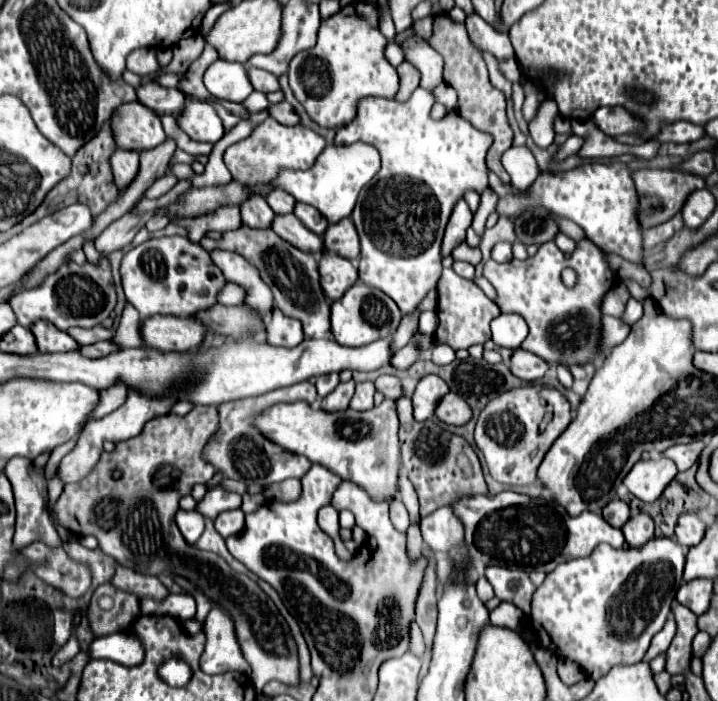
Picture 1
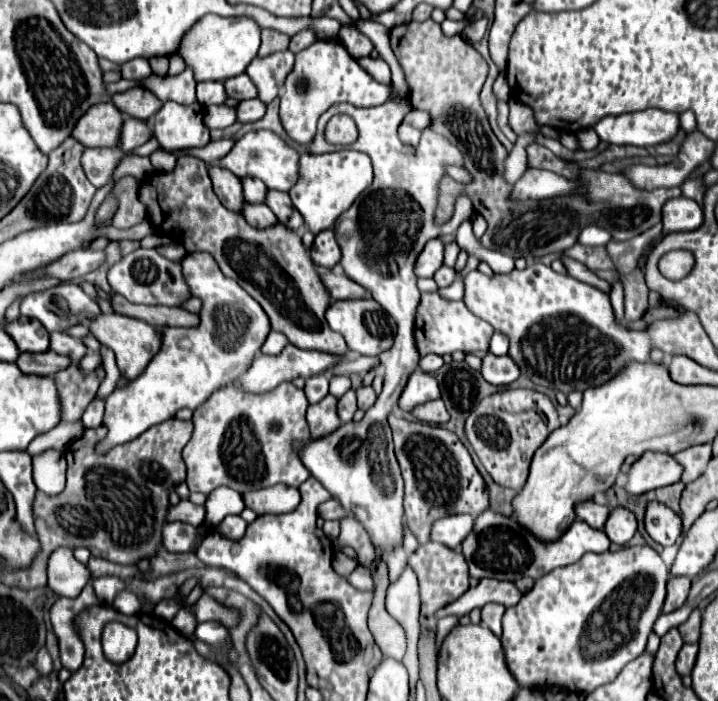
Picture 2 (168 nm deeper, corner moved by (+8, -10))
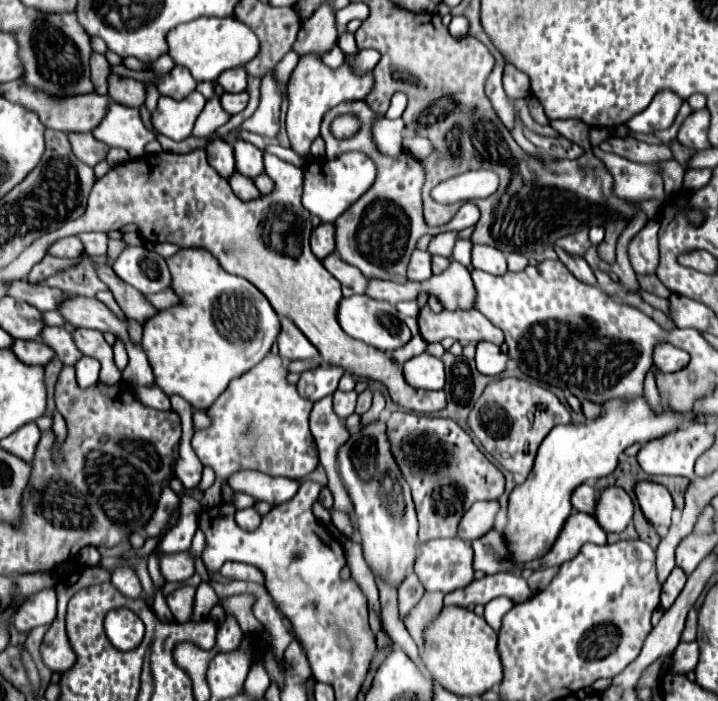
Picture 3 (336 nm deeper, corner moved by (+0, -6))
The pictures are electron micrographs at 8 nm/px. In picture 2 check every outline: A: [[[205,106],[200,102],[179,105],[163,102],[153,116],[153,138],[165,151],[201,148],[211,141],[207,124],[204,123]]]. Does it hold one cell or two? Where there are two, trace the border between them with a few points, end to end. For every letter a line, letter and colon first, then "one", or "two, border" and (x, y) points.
A: one

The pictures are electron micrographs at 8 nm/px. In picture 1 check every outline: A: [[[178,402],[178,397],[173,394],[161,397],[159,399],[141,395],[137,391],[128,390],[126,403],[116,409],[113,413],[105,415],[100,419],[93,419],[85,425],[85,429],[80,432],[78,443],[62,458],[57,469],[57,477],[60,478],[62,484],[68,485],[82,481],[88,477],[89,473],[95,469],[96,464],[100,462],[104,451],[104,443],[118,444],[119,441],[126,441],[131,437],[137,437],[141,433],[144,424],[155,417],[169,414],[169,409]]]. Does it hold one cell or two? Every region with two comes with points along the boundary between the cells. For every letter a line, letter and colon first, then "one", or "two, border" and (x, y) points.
A: one

